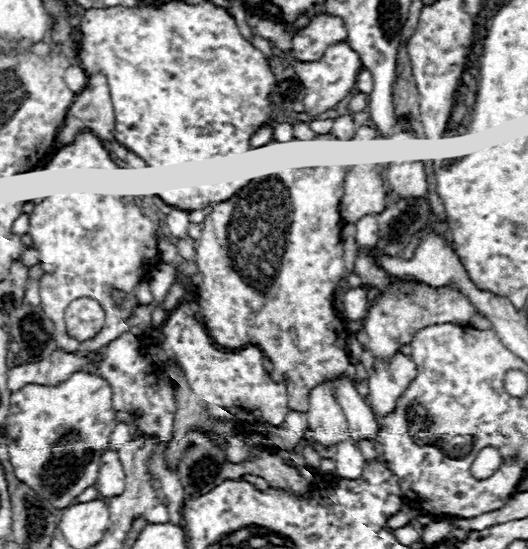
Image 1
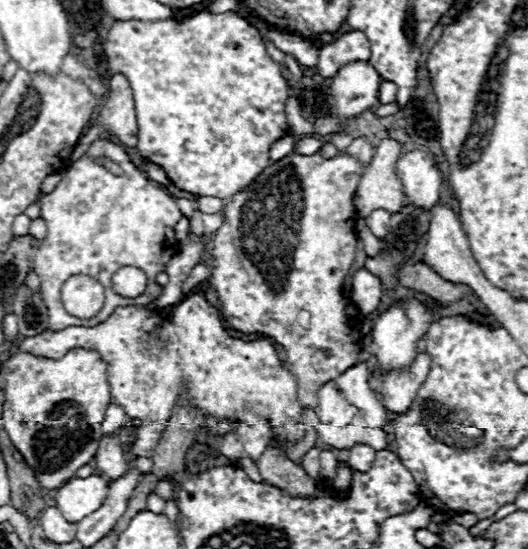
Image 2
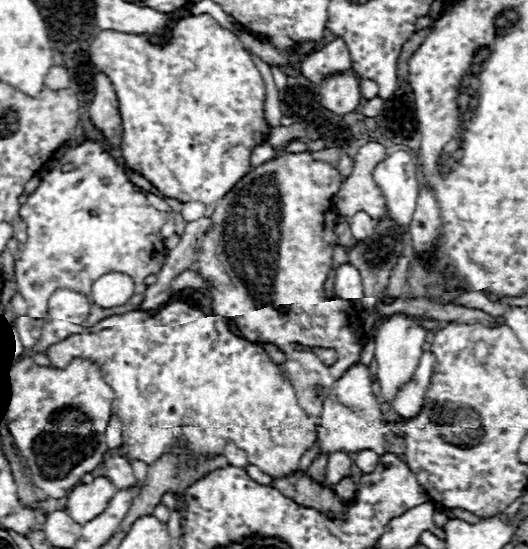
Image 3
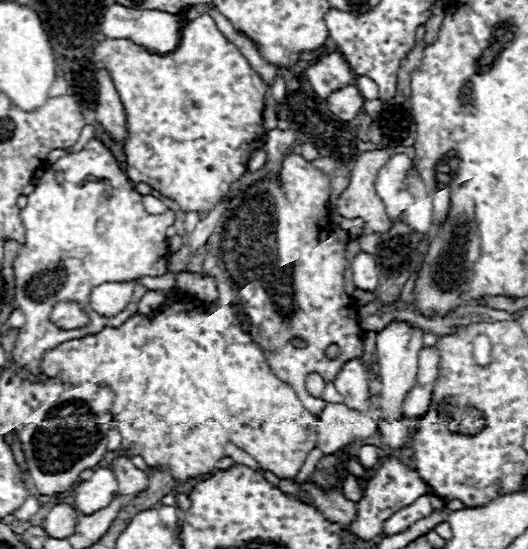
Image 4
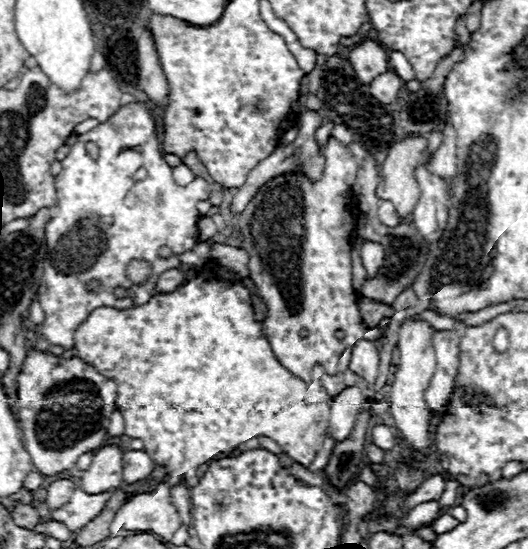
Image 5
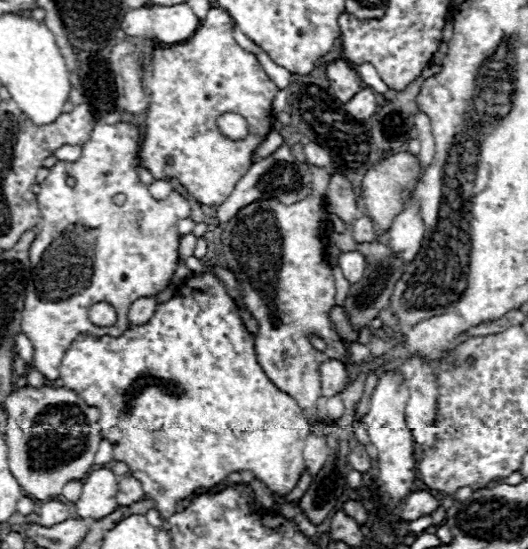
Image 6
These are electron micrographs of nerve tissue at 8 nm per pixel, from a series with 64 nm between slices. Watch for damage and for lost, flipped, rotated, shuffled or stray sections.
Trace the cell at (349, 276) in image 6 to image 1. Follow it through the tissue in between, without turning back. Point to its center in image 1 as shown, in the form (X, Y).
(355, 301)

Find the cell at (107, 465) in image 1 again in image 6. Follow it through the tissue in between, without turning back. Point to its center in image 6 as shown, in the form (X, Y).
(130, 491)

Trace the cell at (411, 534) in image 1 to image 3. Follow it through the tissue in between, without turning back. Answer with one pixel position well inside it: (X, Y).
(437, 547)

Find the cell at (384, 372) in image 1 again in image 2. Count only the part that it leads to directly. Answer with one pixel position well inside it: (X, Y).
(402, 390)

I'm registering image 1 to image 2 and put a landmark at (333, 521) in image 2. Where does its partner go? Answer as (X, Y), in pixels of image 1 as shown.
(338, 536)

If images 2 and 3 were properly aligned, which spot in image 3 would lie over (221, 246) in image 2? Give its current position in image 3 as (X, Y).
(204, 251)

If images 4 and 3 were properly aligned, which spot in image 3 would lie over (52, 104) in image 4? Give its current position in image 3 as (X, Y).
(54, 99)

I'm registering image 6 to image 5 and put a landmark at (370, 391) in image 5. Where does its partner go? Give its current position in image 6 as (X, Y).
(345, 415)

